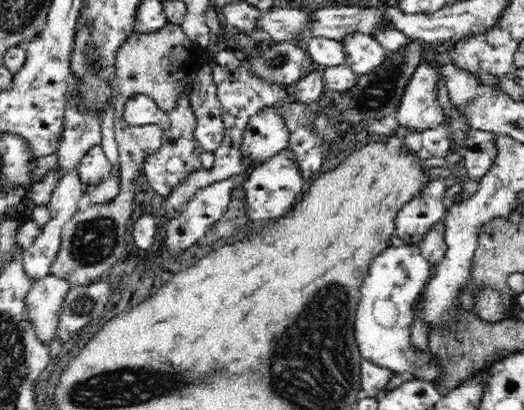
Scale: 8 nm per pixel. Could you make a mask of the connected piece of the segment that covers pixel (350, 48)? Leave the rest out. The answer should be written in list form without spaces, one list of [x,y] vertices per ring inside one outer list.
[[[350,32],[340,42],[343,45],[345,65],[358,75],[374,71],[388,52],[378,40],[362,32]]]

